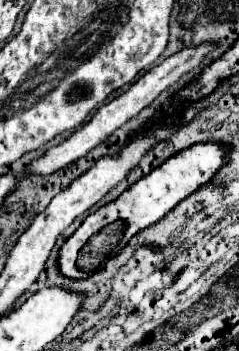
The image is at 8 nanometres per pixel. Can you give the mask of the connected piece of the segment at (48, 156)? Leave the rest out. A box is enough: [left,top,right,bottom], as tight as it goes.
[26,44,214,176]

